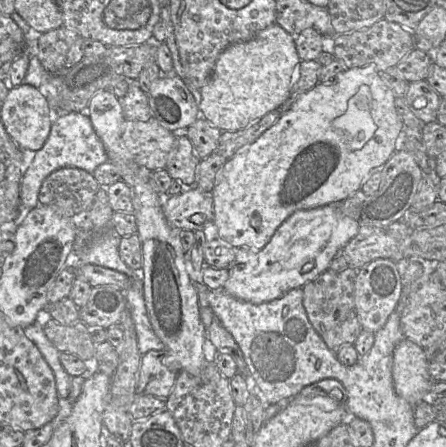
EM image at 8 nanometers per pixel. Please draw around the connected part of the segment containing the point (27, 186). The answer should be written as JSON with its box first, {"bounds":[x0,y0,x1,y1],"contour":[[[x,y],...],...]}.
{"bounds":[20,112,107,210],"contour":[[[79,112],[56,114],[45,143],[24,166],[20,184],[22,208],[31,210],[39,205],[38,194],[42,182],[53,171],[64,167],[75,167],[93,174],[94,170],[107,160],[104,145],[97,136],[87,114]]]}

